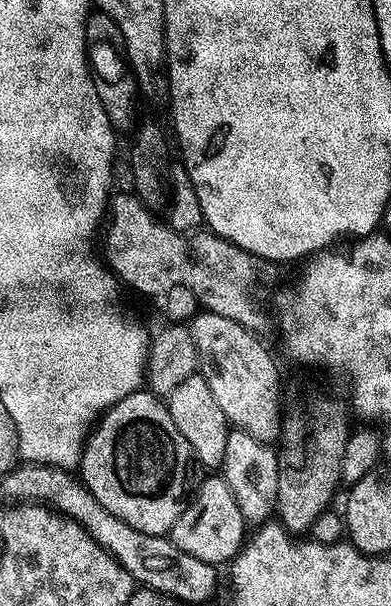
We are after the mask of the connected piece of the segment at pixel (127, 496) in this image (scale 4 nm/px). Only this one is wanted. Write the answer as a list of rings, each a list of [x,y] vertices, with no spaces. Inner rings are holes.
[[[137,391],[114,403],[93,424],[78,476],[110,515],[130,523],[134,531],[162,537],[171,534],[190,500],[192,465],[190,443],[174,427],[167,404],[151,391]]]

